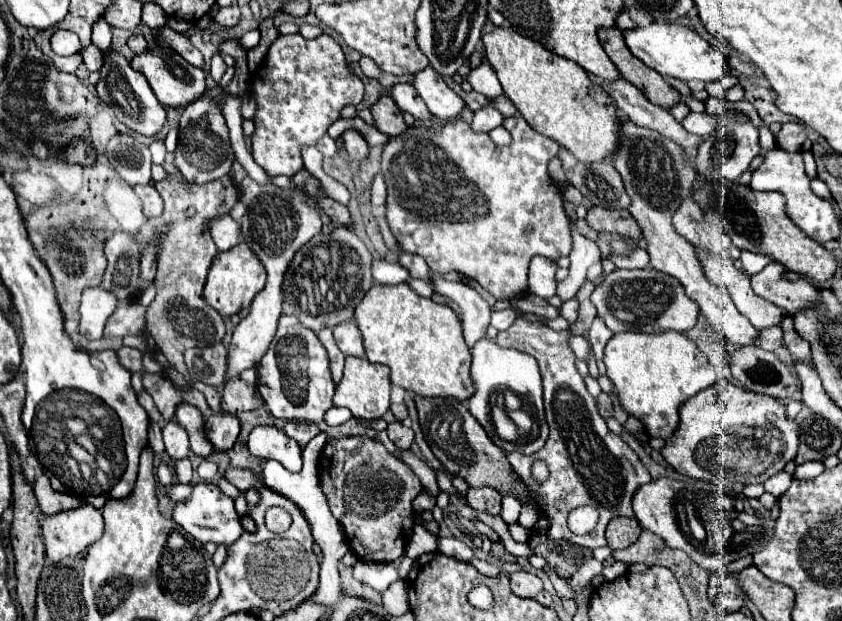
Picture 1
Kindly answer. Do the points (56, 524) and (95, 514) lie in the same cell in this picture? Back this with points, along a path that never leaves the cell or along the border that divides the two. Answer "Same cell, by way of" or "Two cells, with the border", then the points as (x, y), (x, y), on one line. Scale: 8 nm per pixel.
Same cell, by way of (75, 520)

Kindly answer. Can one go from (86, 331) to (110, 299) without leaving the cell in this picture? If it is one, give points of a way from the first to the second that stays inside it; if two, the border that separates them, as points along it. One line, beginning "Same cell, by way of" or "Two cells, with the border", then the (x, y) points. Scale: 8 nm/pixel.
Same cell, by way of (96, 316)

